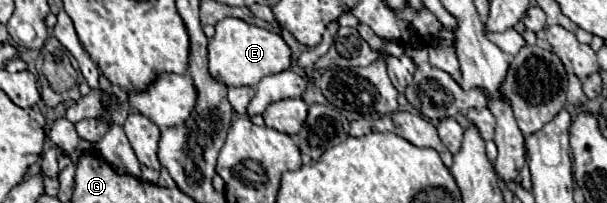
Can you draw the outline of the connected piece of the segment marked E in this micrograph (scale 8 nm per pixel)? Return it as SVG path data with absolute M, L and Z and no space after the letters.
M224 18L216 24L216 34L208 40L208 70L210 76L228 88L232 86L256 86L264 76L288 70L290 48L280 34L252 26L238 18Z

